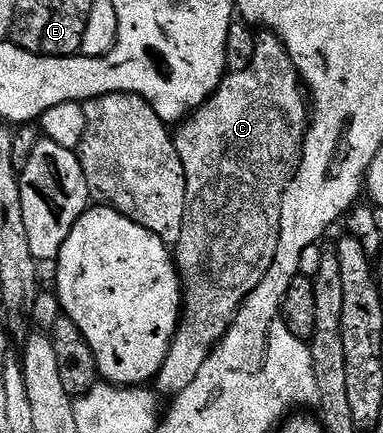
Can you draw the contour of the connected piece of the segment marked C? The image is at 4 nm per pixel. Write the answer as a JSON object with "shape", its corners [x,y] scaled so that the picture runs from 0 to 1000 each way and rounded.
{"shape":[[[687,79],[666,95],[661,143],[650,143],[650,152],[640,162],[585,176],[580,189],[572,192],[569,208],[454,298],[457,344],[473,365],[473,383],[483,383],[488,483],[483,485],[483,503],[473,522],[473,540],[452,566],[452,598],[473,658],[467,758],[457,764],[457,778],[446,783],[441,818],[431,818],[431,836],[399,880],[402,903],[418,917],[462,917],[473,910],[473,901],[488,898],[504,885],[504,873],[514,873],[514,861],[525,855],[525,845],[535,845],[535,827],[546,827],[551,811],[572,797],[574,785],[598,762],[603,741],[624,723],[624,709],[634,704],[640,688],[650,679],[661,679],[661,670],[671,670],[671,651],[681,651],[681,642],[692,642],[702,614],[713,614],[713,596],[723,587],[728,524],[734,522],[734,467],[739,464],[744,439],[757,430],[760,413],[768,411],[770,397],[781,388],[781,365],[791,356],[791,319],[802,303],[804,284],[807,240],[796,229],[796,196],[781,182],[781,164],[765,152],[765,134],[755,134],[744,106],[726,88],[705,79]]]}

